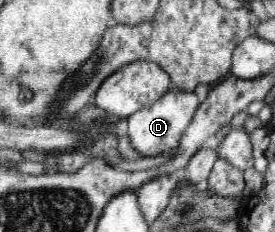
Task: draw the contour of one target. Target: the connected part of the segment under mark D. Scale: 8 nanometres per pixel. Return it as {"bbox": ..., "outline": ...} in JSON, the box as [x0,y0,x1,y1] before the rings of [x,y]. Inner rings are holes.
{"bbox":[126,89,200,159],"outline":[[[178,89],[168,90],[158,101],[129,115],[126,118],[127,135],[132,148],[140,153],[142,159],[155,157],[164,152],[174,152],[177,148],[180,148],[180,137],[186,131],[186,127],[190,125],[200,102],[195,92]]]}

